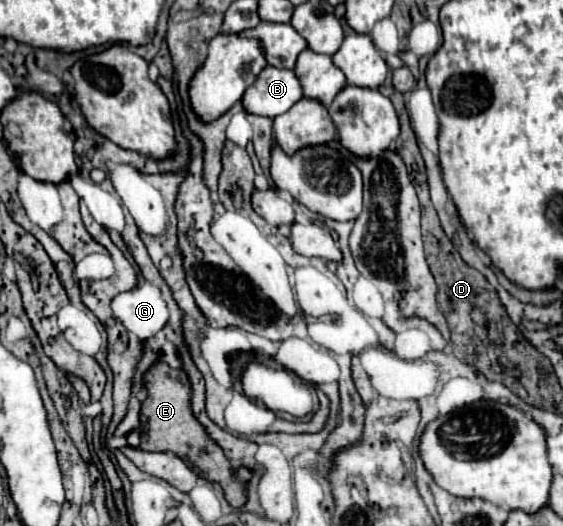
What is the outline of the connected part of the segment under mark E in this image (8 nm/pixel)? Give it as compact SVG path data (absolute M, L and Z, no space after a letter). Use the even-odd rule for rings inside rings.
M157 361L147 371L145 385L149 389L149 397L145 399L143 409L141 409L141 449L145 449L145 451L171 451L171 453L179 455L181 459L187 459L189 463L199 467L207 475L209 481L219 483L223 489L229 487L229 503L233 507L241 507L247 497L245 483L237 479L235 469L231 467L231 463L223 455L223 449L219 449L219 445L215 445L215 441L211 441L211 437L207 437L207 431L203 429L203 425L199 425L199 421L195 421L195 415L191 413L191 381L187 381L187 373L183 369L171 369L165 361Z

